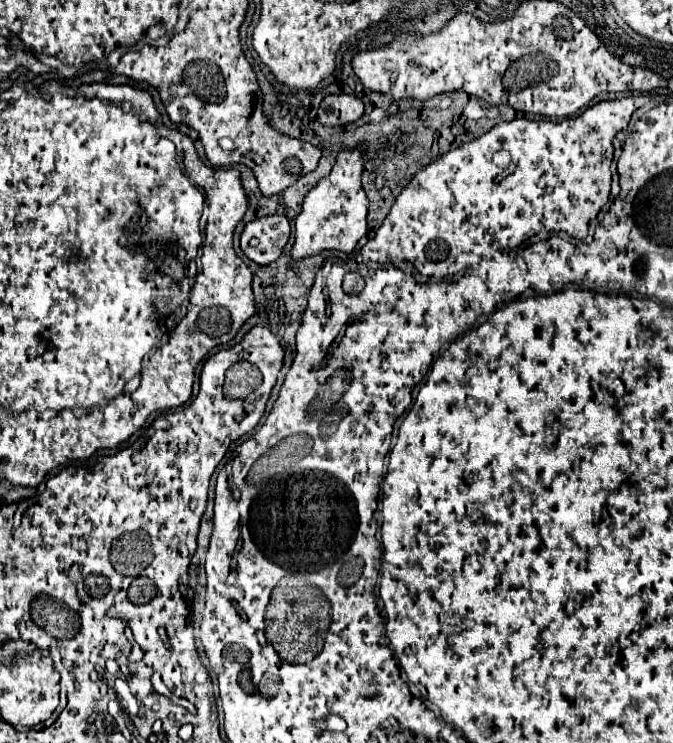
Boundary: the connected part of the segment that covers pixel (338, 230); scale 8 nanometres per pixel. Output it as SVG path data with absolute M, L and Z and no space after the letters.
M361 148L341 150L329 176L325 176L303 200L303 210L295 218L295 244L291 256L301 260L321 250L339 250L351 254L357 242L367 234L367 196L361 186Z

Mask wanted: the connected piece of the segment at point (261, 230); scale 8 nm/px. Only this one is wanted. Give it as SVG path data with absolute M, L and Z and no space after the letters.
M263 216L251 220L241 234L241 250L257 264L275 262L289 240L289 220L285 216Z

